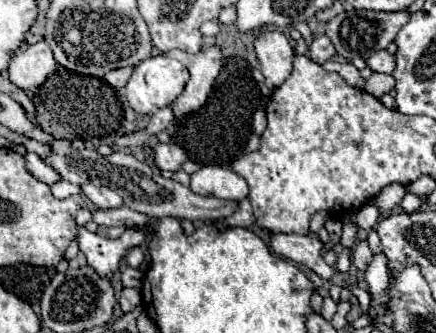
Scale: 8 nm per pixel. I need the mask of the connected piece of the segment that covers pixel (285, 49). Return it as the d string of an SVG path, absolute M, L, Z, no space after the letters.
M278 30L262 32L256 38L254 46L256 46L256 54L258 54L258 62L260 62L266 86L270 90L276 90L292 74L294 50L288 38Z

